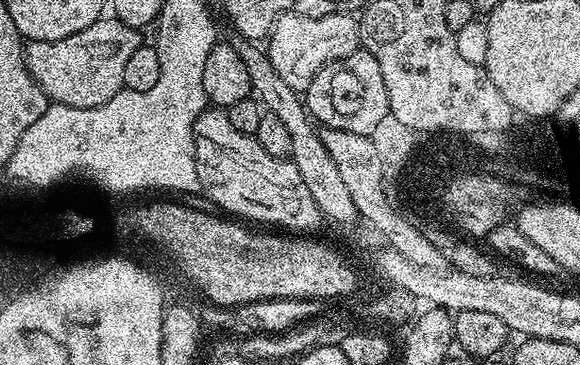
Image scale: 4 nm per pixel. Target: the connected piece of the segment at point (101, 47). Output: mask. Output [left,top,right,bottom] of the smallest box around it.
[24,18,142,108]

